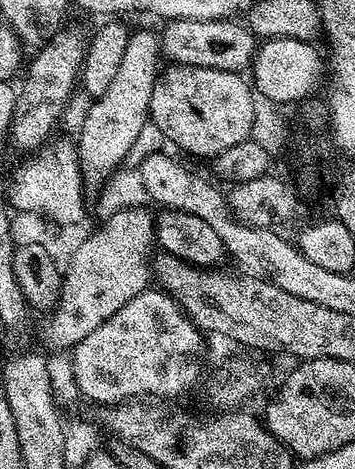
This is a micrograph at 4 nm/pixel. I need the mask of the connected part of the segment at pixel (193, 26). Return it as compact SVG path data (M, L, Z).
M175 19L174 21L165 21L163 27L165 30L160 30L159 42L160 42L160 56L164 58L166 62L175 65L190 65L191 67L211 67L212 69L218 69L219 71L231 71L232 73L244 74L246 70L253 64L253 56L257 53L257 47L259 44L258 38L253 36L252 31L249 30L249 26L242 23L237 19L226 19L223 21L200 21L199 19Z

